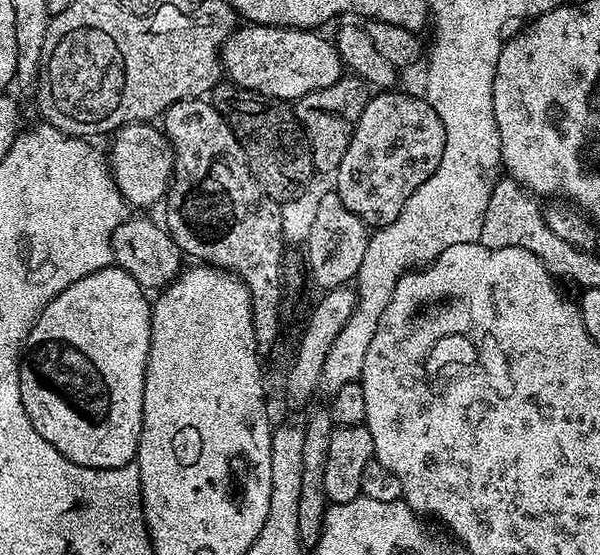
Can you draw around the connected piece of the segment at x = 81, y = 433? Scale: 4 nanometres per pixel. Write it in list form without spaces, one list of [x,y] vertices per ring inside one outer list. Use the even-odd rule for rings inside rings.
[[[115,264],[74,280],[38,316],[24,342],[20,391],[26,416],[42,440],[50,440],[66,460],[105,470],[129,465],[142,436],[142,396],[152,343],[152,307],[144,287]]]

